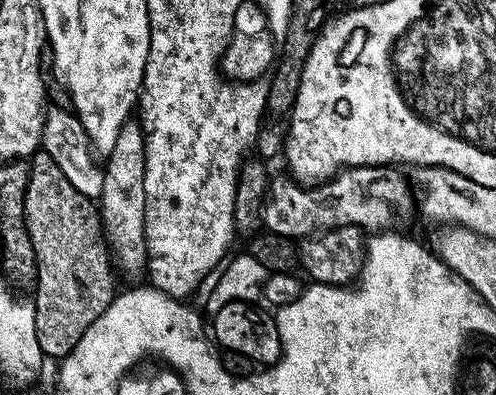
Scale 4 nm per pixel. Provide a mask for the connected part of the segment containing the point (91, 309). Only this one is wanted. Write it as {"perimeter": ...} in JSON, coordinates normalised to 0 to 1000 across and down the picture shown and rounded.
{"perimeter":[[[71,382],[56,410],[60,446],[48,489],[48,559],[56,570],[56,600],[65,600],[77,716],[65,749],[73,853],[87,901],[103,899],[111,914],[123,914],[169,853],[177,823],[226,772],[234,744],[234,668],[206,577],[200,516],[169,499],[93,382]]]}

